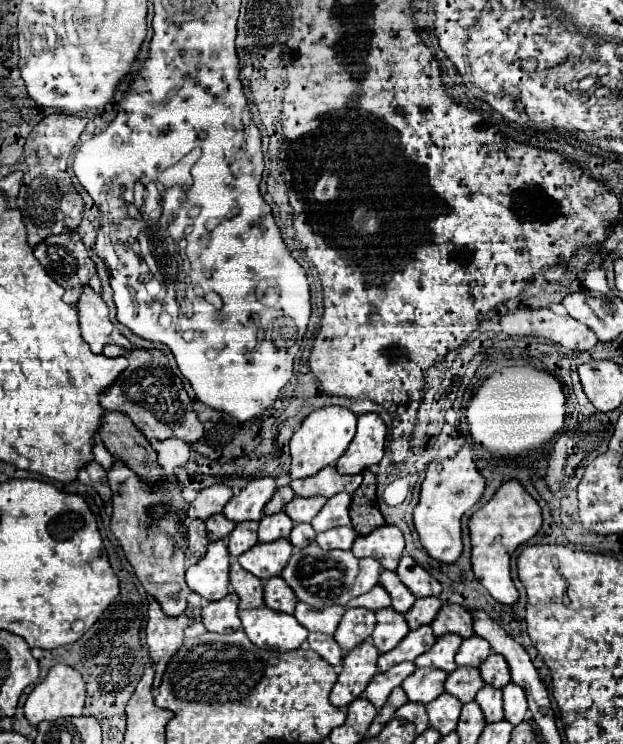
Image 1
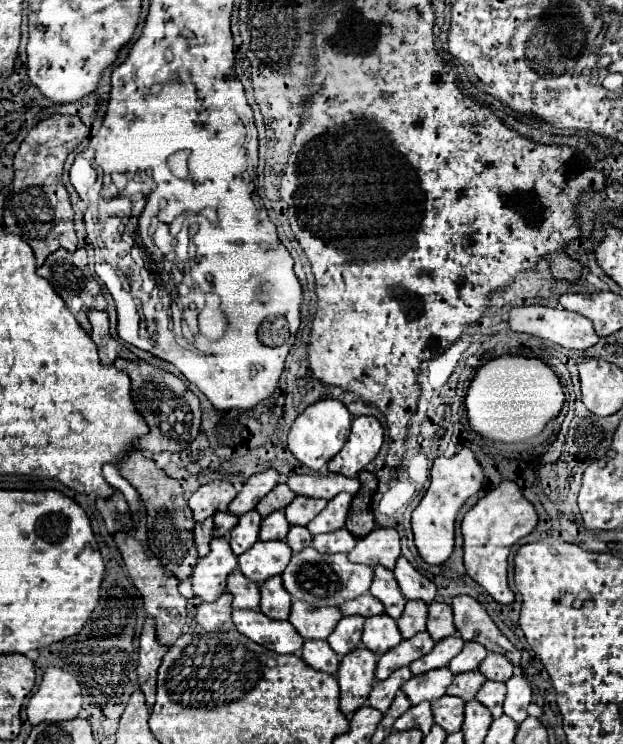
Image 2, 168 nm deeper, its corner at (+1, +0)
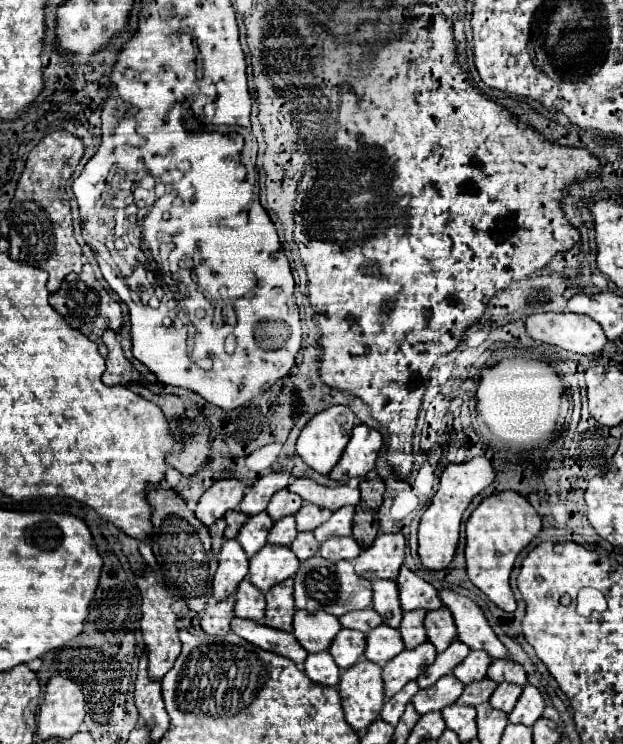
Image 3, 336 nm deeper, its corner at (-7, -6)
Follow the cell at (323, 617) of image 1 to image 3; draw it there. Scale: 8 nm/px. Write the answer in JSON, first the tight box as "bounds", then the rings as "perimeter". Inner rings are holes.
{"bounds":[292,611,342,653],"perimeter":[[[296,611],[292,633],[308,653],[320,653],[330,647],[340,629],[342,625],[330,613]]]}

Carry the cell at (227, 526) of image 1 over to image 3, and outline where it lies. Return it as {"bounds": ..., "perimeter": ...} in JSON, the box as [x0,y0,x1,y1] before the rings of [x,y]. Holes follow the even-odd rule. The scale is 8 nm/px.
{"bounds":[224,511,248,539],"perimeter":[[[228,511],[228,513],[224,515],[224,519],[226,519],[226,523],[228,523],[228,527],[226,527],[226,531],[224,531],[224,537],[226,537],[226,539],[234,539],[234,537],[238,535],[240,527],[246,523],[248,515],[244,515],[242,511]]]}

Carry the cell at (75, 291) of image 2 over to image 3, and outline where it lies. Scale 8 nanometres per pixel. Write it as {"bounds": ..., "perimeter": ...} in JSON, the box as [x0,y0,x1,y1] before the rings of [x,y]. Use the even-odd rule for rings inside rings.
{"bounds":[50,263,122,353],"perimeter":[[[86,263],[82,273],[70,273],[60,291],[50,295],[50,305],[66,319],[66,323],[72,327],[72,329],[78,329],[80,333],[84,333],[88,339],[92,339],[94,343],[100,345],[100,351],[106,353],[106,347],[102,343],[102,333],[106,329],[112,329],[114,333],[120,333],[122,329],[122,309],[120,305],[110,297],[110,293],[102,287],[102,283],[94,277],[94,271],[92,271],[92,265]]]}

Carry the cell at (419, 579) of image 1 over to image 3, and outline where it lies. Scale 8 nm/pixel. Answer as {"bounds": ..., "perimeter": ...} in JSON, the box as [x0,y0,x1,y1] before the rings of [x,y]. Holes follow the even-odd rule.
{"bounds":[396,565,442,611],"perimeter":[[[406,565],[400,567],[400,577],[396,579],[396,585],[400,591],[402,611],[414,611],[414,609],[434,611],[442,607],[438,591],[430,583],[414,575]]]}

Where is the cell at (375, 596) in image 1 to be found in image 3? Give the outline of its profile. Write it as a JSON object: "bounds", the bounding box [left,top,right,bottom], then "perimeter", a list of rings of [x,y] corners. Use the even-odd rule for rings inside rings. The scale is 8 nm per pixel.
{"bounds":[340,609,382,633],"perimeter":[[[362,609],[362,611],[352,611],[352,613],[342,615],[340,623],[342,623],[342,627],[368,633],[370,629],[374,629],[382,621],[380,621],[380,615],[374,609]]]}

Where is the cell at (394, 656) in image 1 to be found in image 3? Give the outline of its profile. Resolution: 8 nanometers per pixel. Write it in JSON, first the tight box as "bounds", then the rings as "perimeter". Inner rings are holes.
{"bounds":[382,643,436,697],"perimeter":[[[422,643],[416,649],[404,649],[386,665],[382,665],[382,681],[386,697],[396,695],[408,681],[414,681],[432,661],[436,659],[436,649],[432,643]]]}

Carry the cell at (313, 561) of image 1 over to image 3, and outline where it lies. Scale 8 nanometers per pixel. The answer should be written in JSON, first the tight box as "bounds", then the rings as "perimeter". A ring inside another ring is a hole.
{"bounds":[294,557,372,617],"perimeter":[[[310,557],[300,563],[300,569],[294,575],[294,601],[296,609],[322,609],[330,615],[340,617],[354,609],[368,609],[372,605],[372,585],[354,573],[354,565],[350,561],[328,561],[322,557]]]}

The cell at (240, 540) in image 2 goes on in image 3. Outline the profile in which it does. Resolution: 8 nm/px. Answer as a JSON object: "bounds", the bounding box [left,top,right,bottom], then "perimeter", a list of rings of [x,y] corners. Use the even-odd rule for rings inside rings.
{"bounds":[238,511,274,557],"perimeter":[[[266,511],[260,515],[248,517],[248,521],[242,525],[242,529],[238,533],[238,541],[242,543],[248,557],[256,555],[266,545],[266,537],[268,537],[272,525],[274,525],[274,521],[268,517]]]}

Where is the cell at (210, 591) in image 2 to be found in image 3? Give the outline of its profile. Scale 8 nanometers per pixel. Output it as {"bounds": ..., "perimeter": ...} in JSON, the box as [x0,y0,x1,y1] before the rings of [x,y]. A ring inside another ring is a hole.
{"bounds":[212,539,248,601],"perimeter":[[[236,539],[224,541],[222,551],[220,551],[218,571],[216,571],[214,583],[212,583],[214,599],[222,601],[224,597],[234,595],[238,583],[246,575],[248,575],[248,555],[244,553],[242,545]]]}

